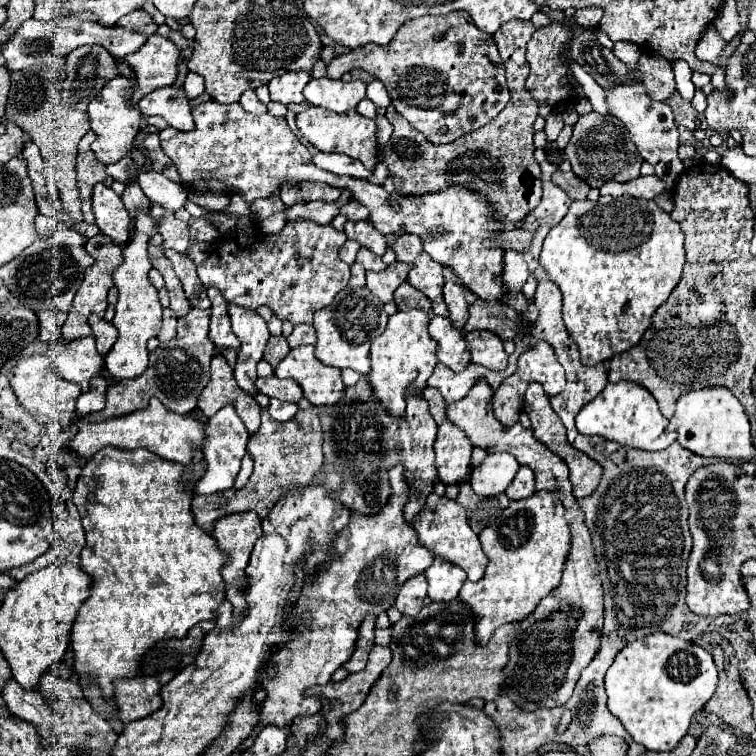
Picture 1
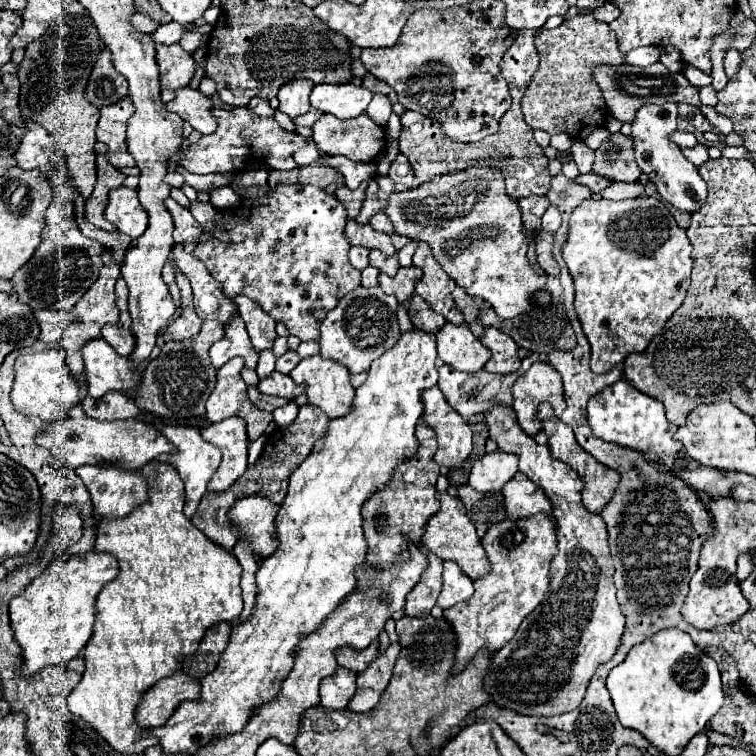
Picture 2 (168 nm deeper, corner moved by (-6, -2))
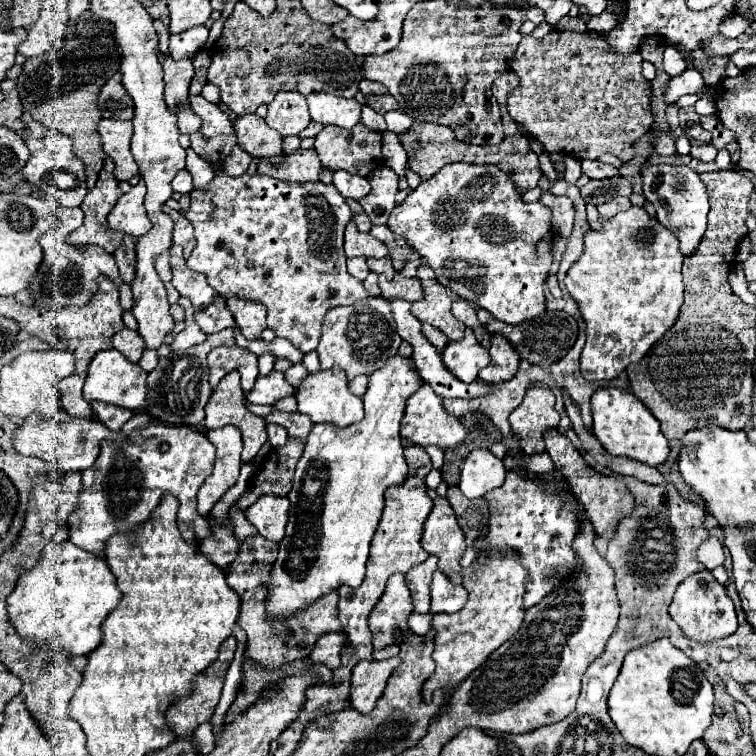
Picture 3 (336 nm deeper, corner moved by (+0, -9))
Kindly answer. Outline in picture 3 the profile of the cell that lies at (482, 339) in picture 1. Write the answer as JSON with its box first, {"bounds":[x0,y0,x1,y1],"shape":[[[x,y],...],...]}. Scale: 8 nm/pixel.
{"bounds":[479,334,521,384],"shape":[[[493,334],[489,356],[491,356],[491,364],[479,372],[481,380],[485,380],[487,384],[499,384],[515,376],[521,358],[507,338]]]}

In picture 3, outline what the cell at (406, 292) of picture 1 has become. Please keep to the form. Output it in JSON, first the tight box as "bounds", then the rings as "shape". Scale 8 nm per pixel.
{"bounds":[423,324,449,352],"shape":[[[423,324],[423,334],[425,334],[425,338],[441,352],[443,348],[445,348],[445,344],[449,342],[449,338],[439,330],[439,328],[435,328],[435,326],[431,326],[431,324]]]}

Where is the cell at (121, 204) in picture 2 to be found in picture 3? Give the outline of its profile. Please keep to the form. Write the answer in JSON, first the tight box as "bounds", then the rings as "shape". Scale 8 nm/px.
{"bounds":[107,182,151,238],"shape":[[[139,182],[137,186],[133,186],[131,192],[123,194],[109,212],[107,216],[109,228],[129,234],[133,238],[139,238],[145,232],[149,232],[151,222],[143,208],[143,198],[145,198],[145,184]]]}

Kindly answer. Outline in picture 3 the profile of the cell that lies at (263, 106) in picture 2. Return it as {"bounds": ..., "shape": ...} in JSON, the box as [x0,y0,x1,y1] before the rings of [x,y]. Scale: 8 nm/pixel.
{"bounds":[233,114,281,156],"shape":[[[257,114],[239,116],[233,124],[239,146],[251,156],[273,156],[281,154],[281,136],[273,128],[265,124],[265,120]]]}

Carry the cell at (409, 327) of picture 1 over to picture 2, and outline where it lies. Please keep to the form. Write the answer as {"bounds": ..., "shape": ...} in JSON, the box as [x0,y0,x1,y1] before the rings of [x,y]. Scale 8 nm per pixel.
{"bounds":[151,329,437,755],"shape":[[[419,329],[403,333],[399,343],[389,349],[389,353],[373,361],[371,369],[367,371],[367,381],[357,389],[355,409],[341,419],[331,419],[325,437],[315,441],[309,457],[293,471],[287,497],[281,503],[275,521],[279,533],[279,547],[261,563],[257,571],[255,613],[247,623],[233,625],[231,641],[223,651],[217,669],[201,679],[201,701],[181,703],[163,727],[151,729],[151,733],[159,739],[163,753],[195,755],[213,737],[225,737],[229,733],[241,731],[249,721],[253,709],[265,701],[271,701],[279,693],[283,677],[293,667],[291,653],[295,651],[299,641],[313,633],[329,617],[329,613],[337,609],[339,601],[357,587],[355,569],[365,563],[367,555],[361,507],[373,493],[389,487],[393,471],[417,453],[419,443],[415,439],[415,425],[423,413],[421,391],[437,385],[435,359],[435,335]]]}

